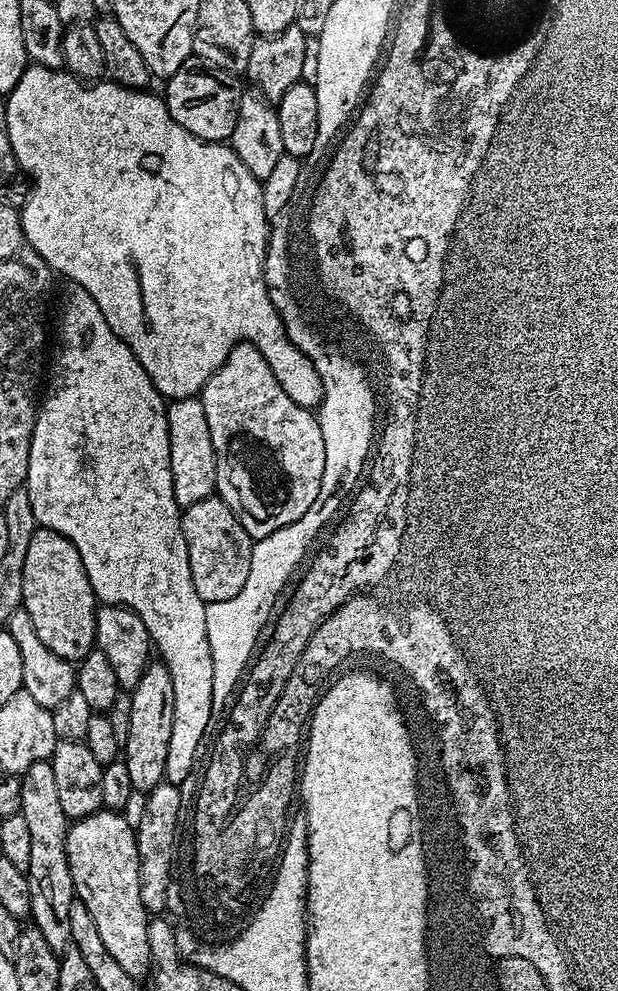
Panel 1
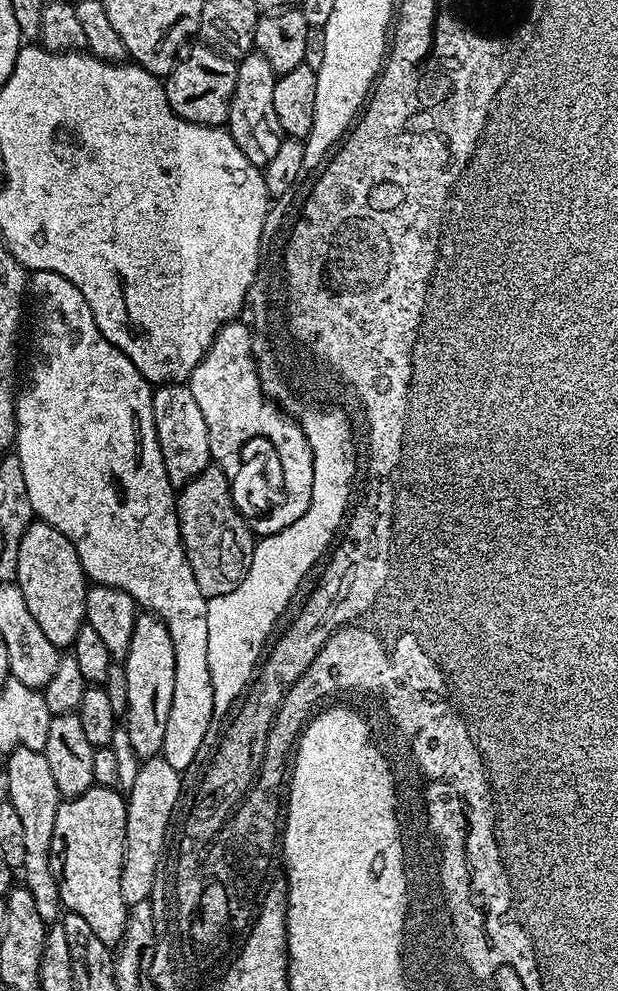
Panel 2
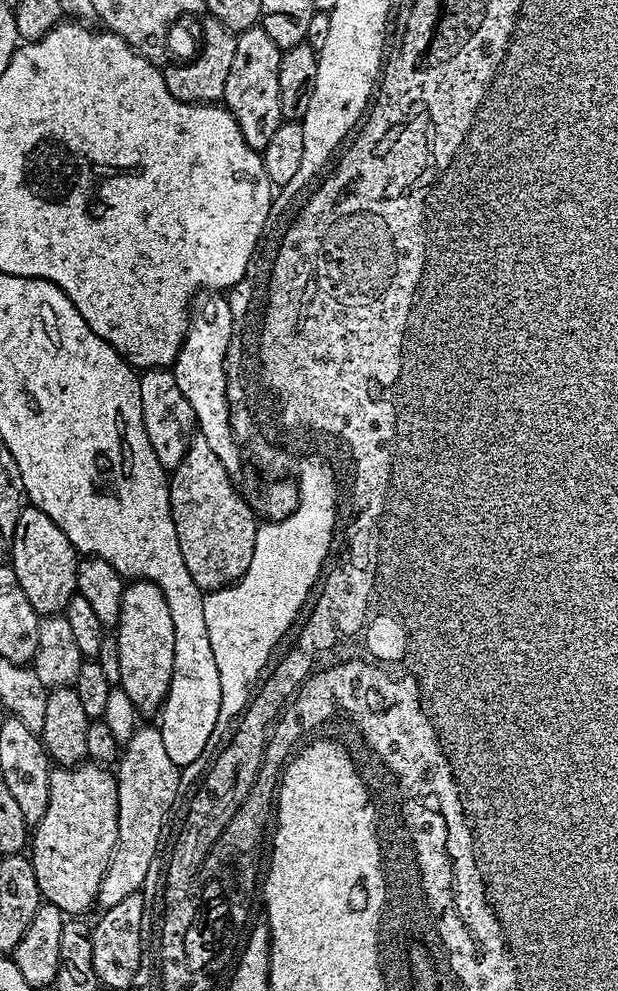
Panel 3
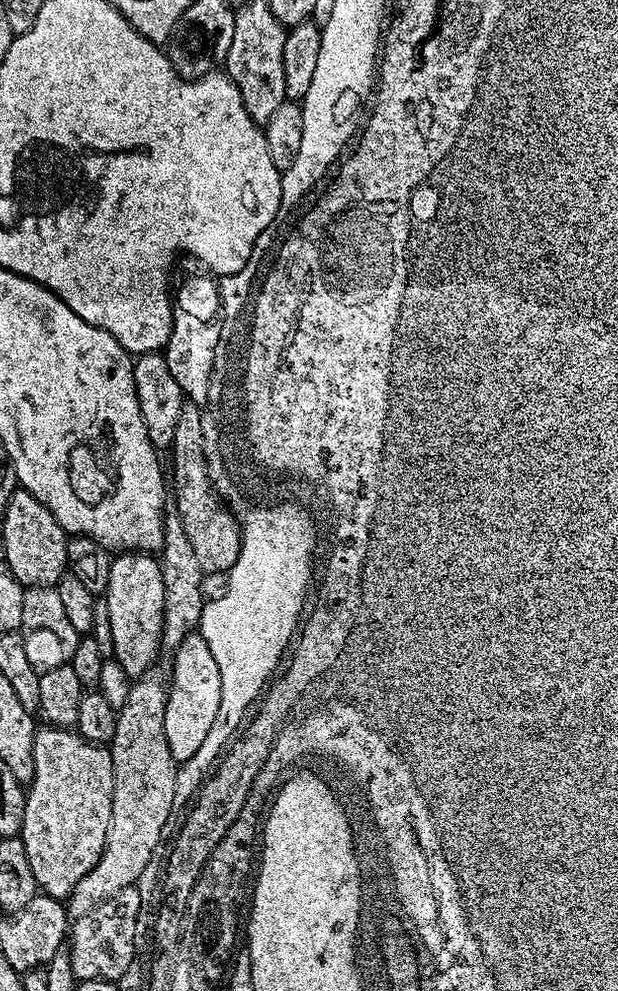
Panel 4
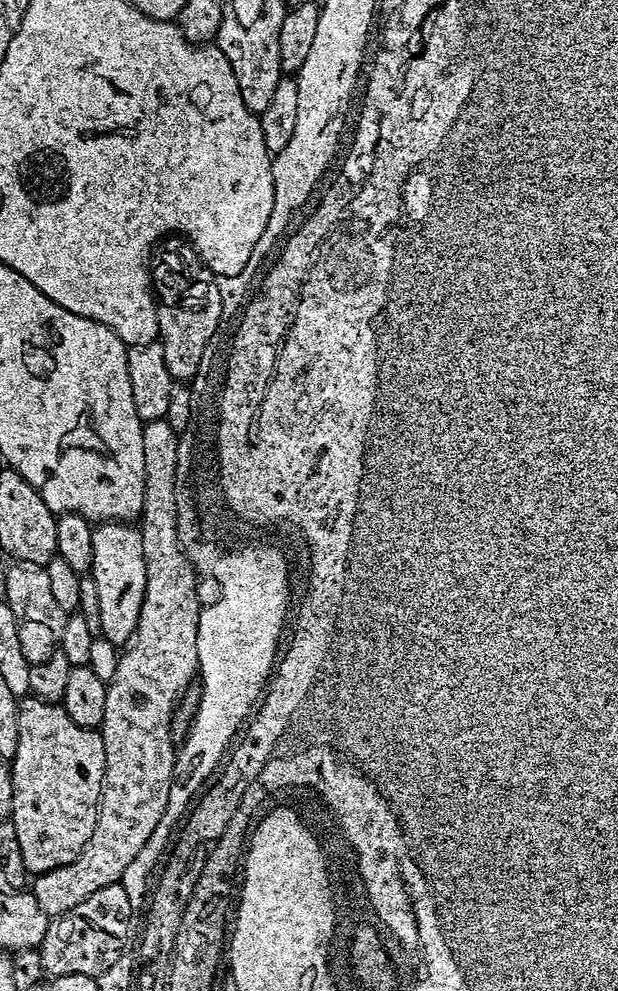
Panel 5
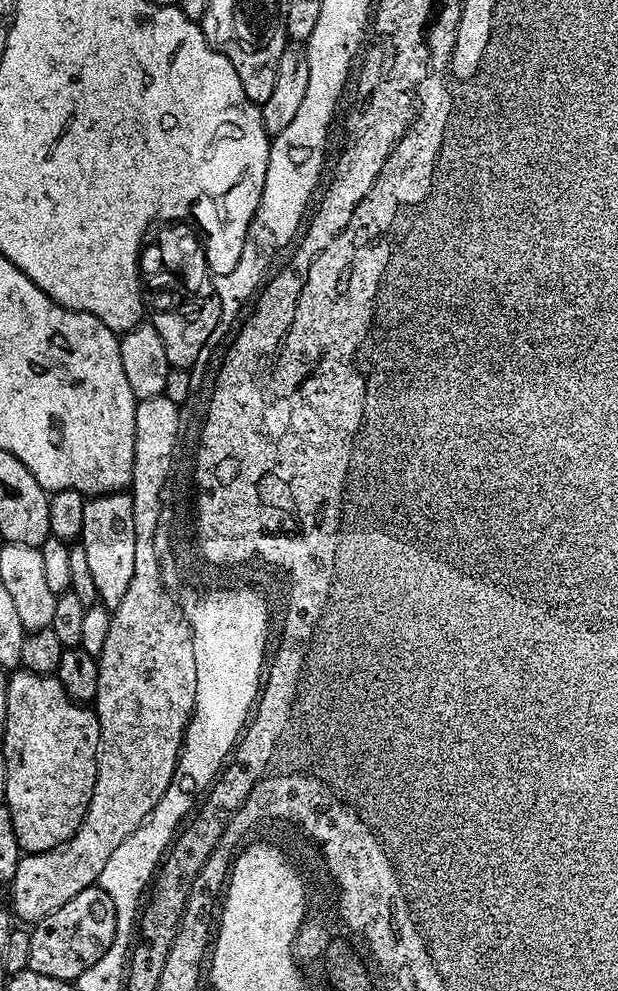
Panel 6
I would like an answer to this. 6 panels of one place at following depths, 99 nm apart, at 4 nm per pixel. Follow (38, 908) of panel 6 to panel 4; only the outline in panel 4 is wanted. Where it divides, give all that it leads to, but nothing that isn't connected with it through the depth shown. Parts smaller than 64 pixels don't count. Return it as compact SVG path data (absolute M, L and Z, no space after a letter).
M117 724L110 751L114 770L110 830L106 834L102 858L98 858L94 870L90 870L66 897L67 913L72 918L90 914L90 910L114 894L137 883L172 800L173 777L178 763L171 757L163 724Z

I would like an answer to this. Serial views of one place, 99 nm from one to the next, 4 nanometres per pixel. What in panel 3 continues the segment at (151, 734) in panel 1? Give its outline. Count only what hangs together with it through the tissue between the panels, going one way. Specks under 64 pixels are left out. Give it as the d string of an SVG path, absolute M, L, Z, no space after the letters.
M148 580L131 581L123 592L122 609L116 627L116 664L119 687L122 688L141 714L155 715L162 707L173 674L174 664L174 618L171 601L165 598L161 588Z

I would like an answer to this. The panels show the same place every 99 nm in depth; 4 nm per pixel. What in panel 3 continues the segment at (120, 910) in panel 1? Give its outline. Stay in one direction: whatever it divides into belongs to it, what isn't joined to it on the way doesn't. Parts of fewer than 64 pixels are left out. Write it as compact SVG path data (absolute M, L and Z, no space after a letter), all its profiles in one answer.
M93 762L53 767L50 802L30 836L30 859L41 897L63 914L84 914L80 912L96 904L96 895L117 838L115 775L107 767Z

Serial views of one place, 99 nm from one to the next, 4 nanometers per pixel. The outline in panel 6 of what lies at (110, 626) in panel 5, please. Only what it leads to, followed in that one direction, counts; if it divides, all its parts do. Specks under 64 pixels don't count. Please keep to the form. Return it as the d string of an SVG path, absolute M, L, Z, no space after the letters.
M126 492L108 493L87 499L83 508L83 534L80 546L84 548L84 560L90 580L99 596L101 605L109 610L114 610L125 597L126 590L133 580L135 557L135 527L133 502L131 495Z

